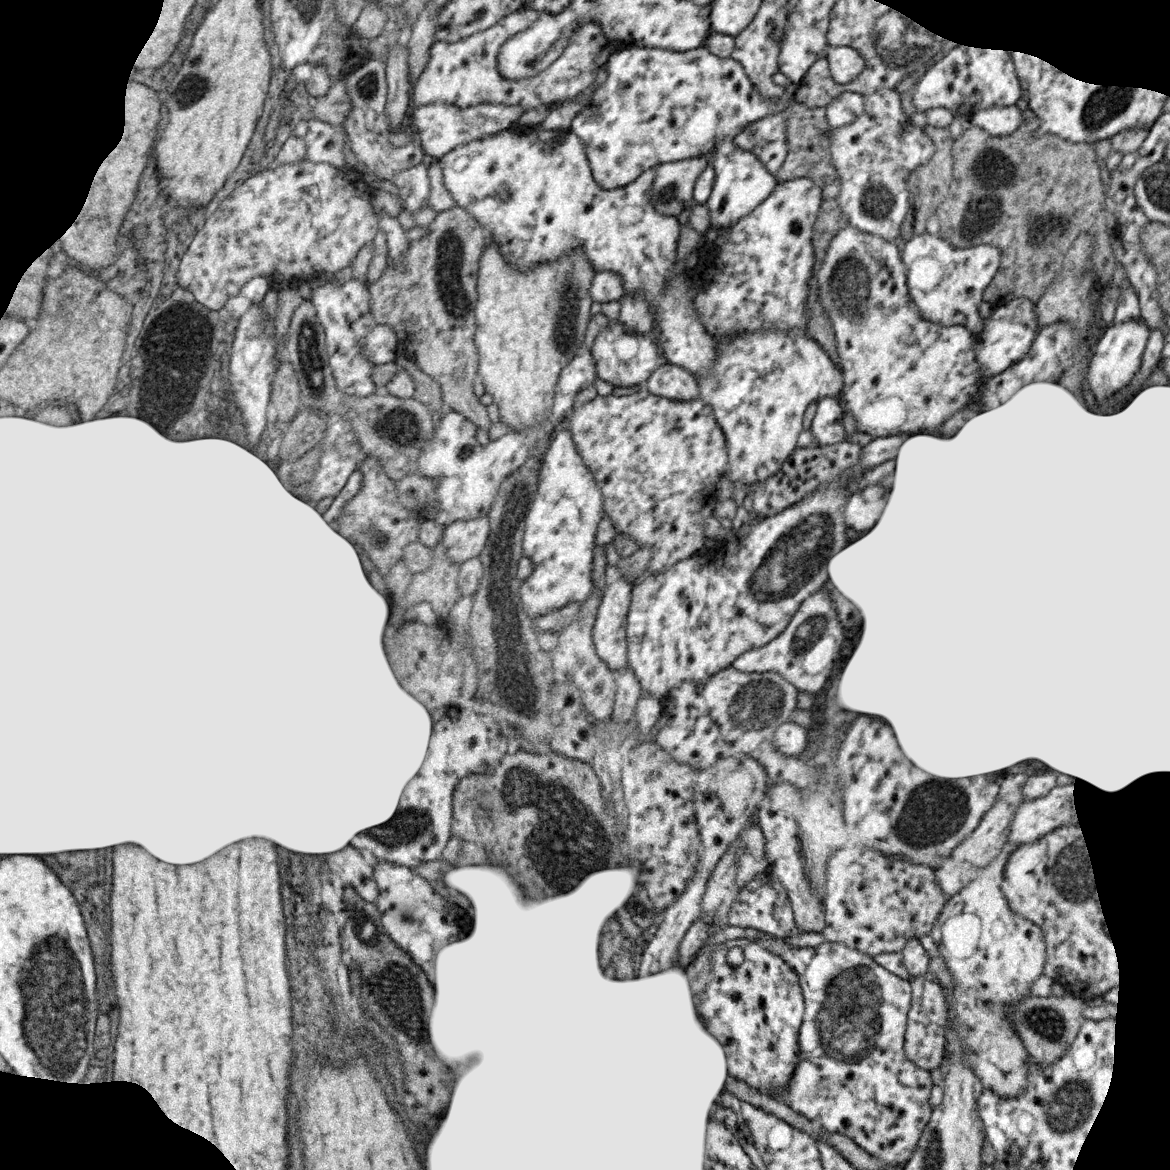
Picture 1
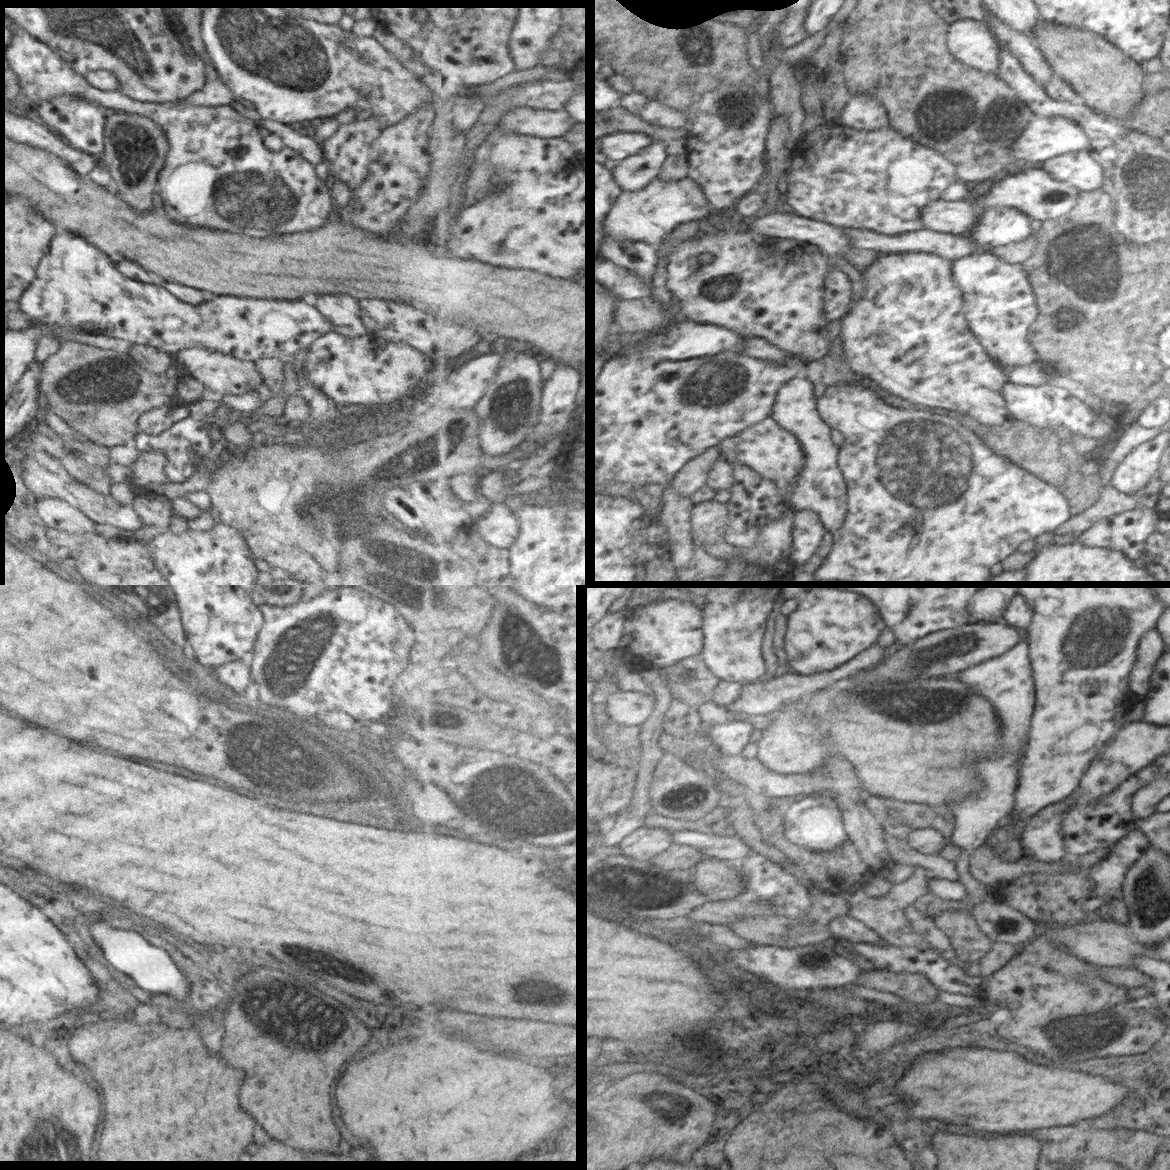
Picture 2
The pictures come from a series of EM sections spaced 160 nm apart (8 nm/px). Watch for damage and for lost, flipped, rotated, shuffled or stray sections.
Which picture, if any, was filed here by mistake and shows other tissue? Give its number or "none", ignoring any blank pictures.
none

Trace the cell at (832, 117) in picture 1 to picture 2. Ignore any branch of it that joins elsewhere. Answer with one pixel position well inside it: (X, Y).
(1137, 470)

